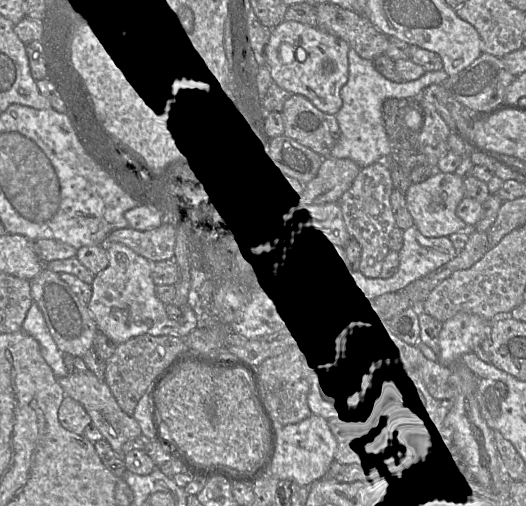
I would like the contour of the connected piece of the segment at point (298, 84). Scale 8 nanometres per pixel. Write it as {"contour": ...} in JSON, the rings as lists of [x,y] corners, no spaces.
{"contour":[[[282,21],[271,30],[264,61],[272,80],[289,93],[306,97],[320,111],[335,115],[342,106],[340,90],[348,78],[349,44],[318,27]]]}

